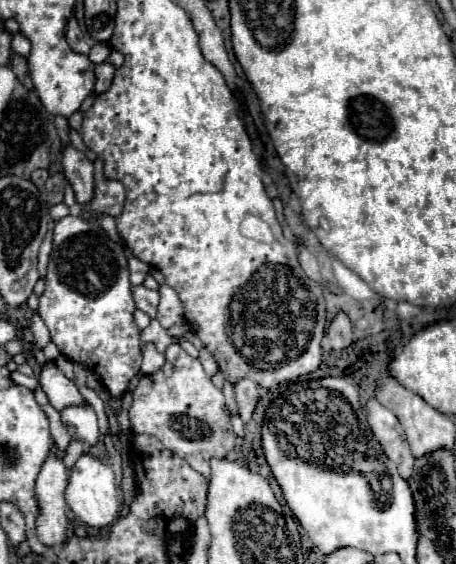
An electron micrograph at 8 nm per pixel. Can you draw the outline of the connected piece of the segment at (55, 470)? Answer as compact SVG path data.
M54 447L36 479L36 499L40 505L38 515L38 539L48 545L60 545L68 537L68 519L66 519L66 499L64 489L68 483L68 471L62 463L64 453Z

